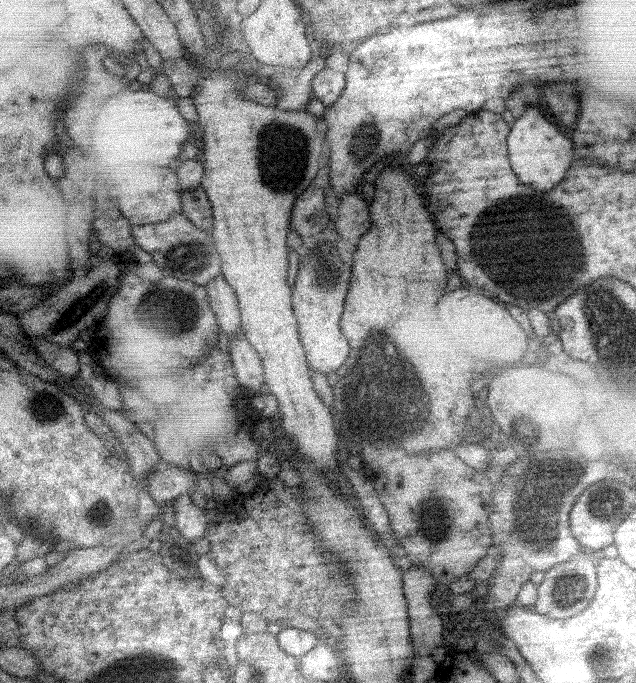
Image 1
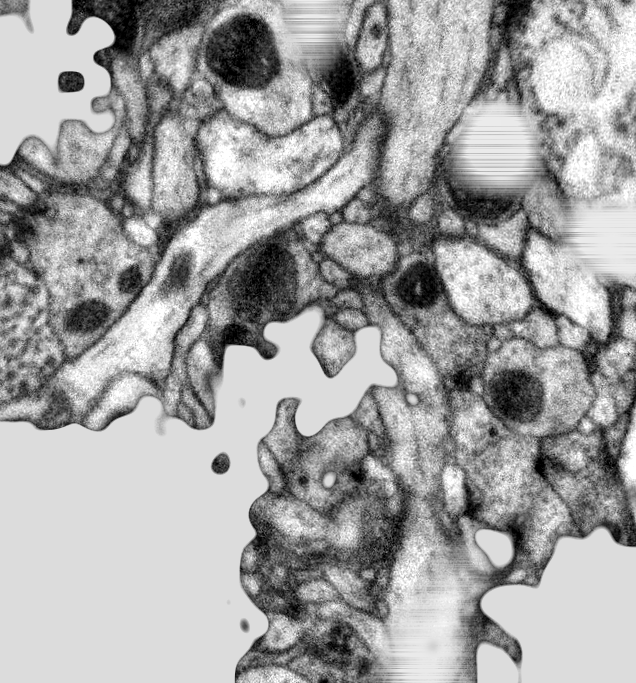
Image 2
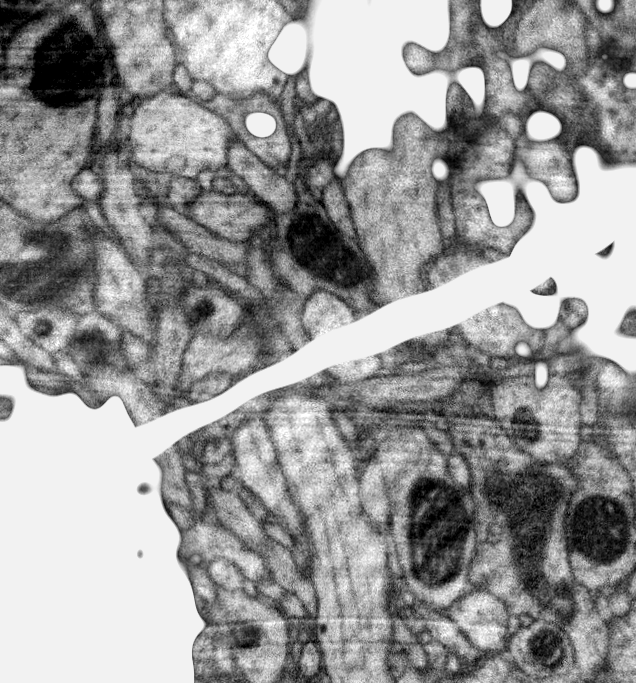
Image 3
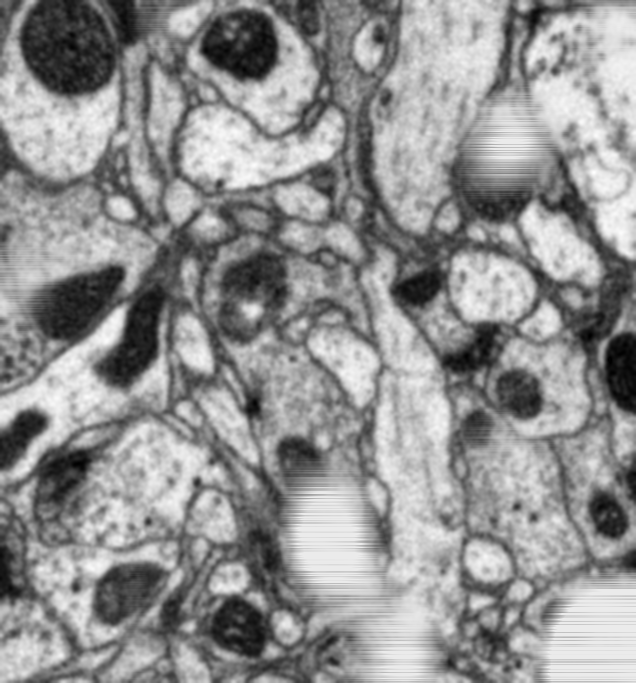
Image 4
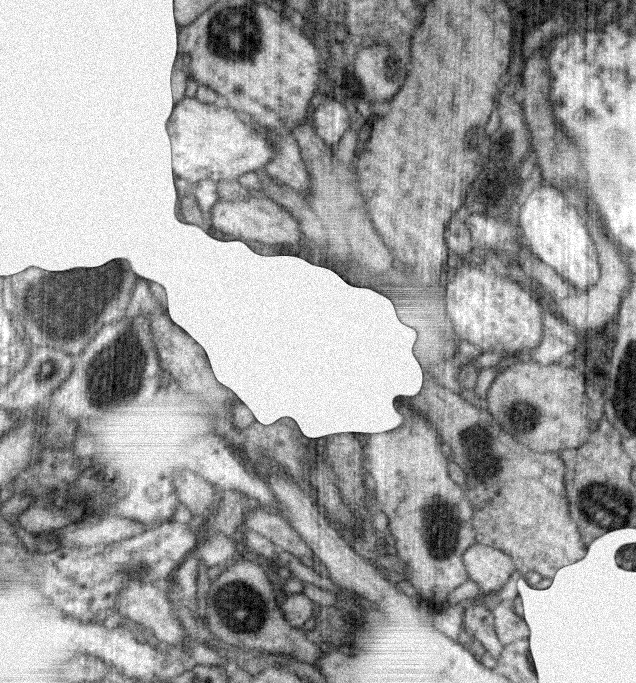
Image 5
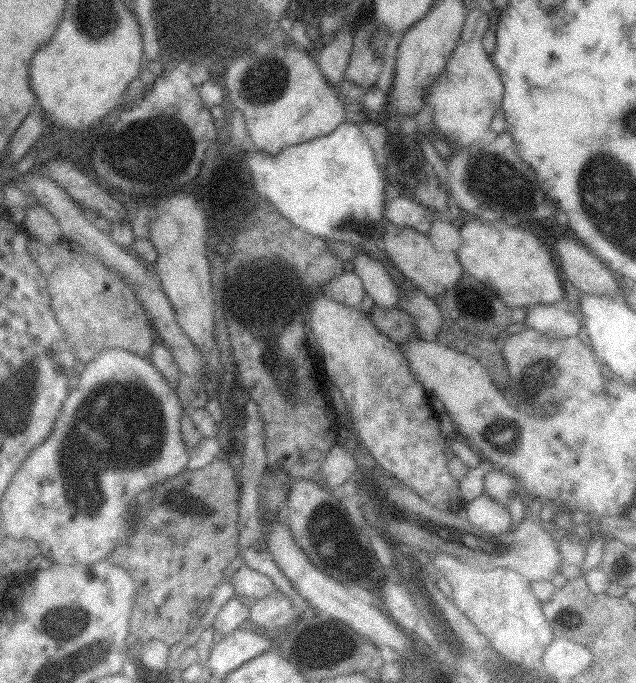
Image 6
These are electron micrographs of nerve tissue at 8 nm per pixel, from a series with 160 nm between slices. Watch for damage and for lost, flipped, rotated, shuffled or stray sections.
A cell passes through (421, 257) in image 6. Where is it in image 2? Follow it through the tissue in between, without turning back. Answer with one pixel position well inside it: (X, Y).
(361, 251)

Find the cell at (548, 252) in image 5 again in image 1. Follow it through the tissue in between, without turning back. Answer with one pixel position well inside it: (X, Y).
(540, 156)

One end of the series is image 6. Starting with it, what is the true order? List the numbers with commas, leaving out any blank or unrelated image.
6, 2, 4, 5, 3, 1

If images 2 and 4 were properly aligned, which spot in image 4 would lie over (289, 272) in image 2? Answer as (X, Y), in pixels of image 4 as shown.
(293, 268)

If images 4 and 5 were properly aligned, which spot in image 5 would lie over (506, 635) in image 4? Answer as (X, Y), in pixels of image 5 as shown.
(501, 619)

